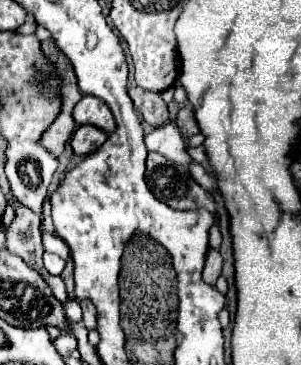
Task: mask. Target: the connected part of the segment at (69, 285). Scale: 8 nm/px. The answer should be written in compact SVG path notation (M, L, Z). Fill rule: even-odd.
M71 259L66 261L66 267L64 267L64 271L62 271L62 279L64 279L64 283L66 283L66 289L69 297L72 299L76 299L76 295L74 295L74 270L73 270L73 262Z

